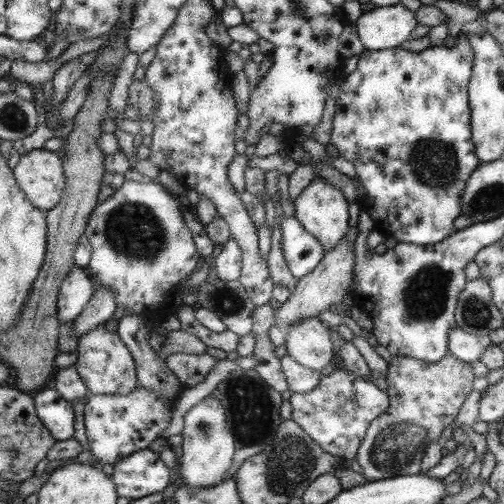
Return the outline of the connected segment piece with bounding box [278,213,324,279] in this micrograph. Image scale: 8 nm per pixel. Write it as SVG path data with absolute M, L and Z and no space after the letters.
M281 213L278 224L281 232L281 252L289 272L296 279L309 274L323 258L323 247L308 234L294 215L286 216Z

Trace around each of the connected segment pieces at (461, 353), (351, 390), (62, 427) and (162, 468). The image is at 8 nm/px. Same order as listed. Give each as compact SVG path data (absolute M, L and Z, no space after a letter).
M457 326L449 330L448 341L450 355L467 364L478 360L483 348L491 343L488 335L475 336Z
M343 368L334 369L329 375L320 377L313 390L305 394L291 393L288 399L291 407L290 419L303 427L306 434L314 439L323 451L353 460L362 439L366 437L370 422L379 414L386 412L387 397L385 392L361 380L359 375L354 375Z
M43 388L31 393L38 418L56 440L64 441L73 437L73 409L54 389Z
M143 449L115 463L111 479L114 482L115 490L119 497L131 500L141 499L153 493L161 493L170 482L170 468L167 468L166 464L162 462L159 454Z

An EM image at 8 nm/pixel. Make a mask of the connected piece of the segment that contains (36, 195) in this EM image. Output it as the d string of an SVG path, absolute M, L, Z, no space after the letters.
M32 149L19 157L14 168L18 186L26 198L42 211L53 209L61 200L65 176L57 152Z

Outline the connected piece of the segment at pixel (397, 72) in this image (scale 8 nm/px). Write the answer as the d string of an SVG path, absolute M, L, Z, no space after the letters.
M459 33L455 36L455 39L456 43L453 47L435 45L419 52L403 50L400 46L385 50L361 49L356 69L343 77L342 83L338 86L339 95L337 95L335 115L332 118L330 142L338 156L353 164L358 182L364 188L361 207L373 219L373 229L378 230L385 238L394 238L397 243L414 243L419 246L433 245L450 237L455 232L451 224L461 214L461 205L459 204L461 204L461 196L466 182L470 174L481 164L471 142L470 111L467 95L467 85L472 73L474 53L470 46L470 40L467 40L465 34Z

